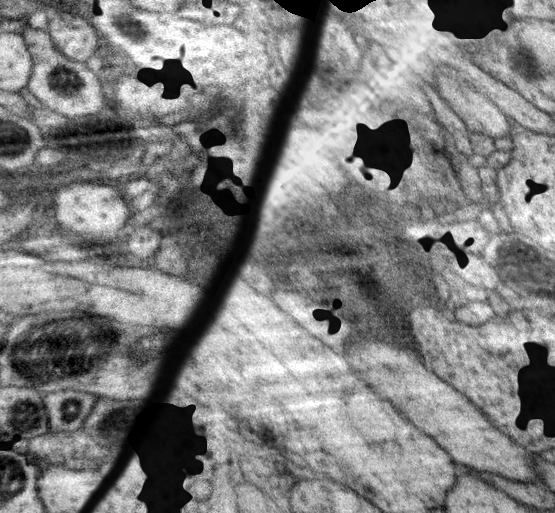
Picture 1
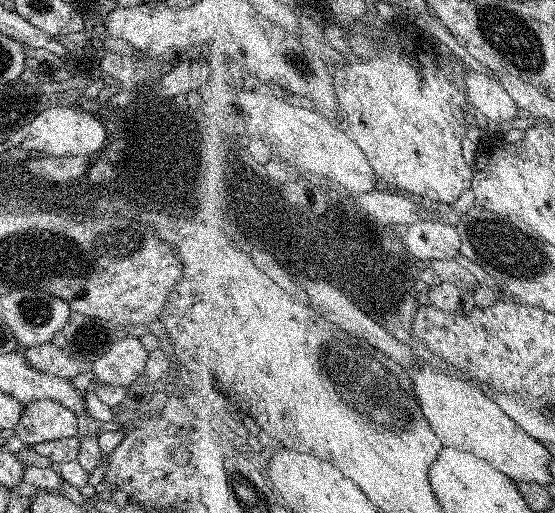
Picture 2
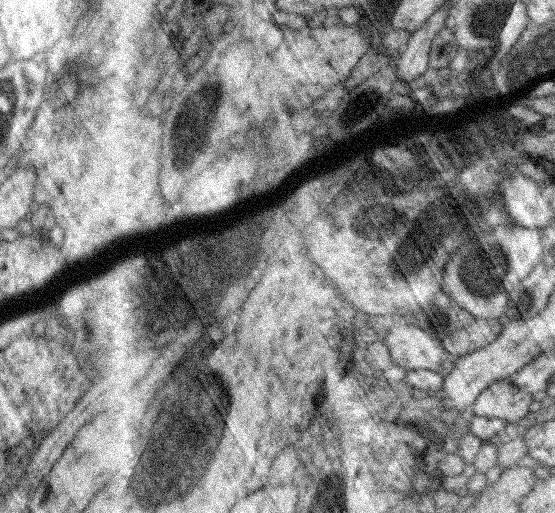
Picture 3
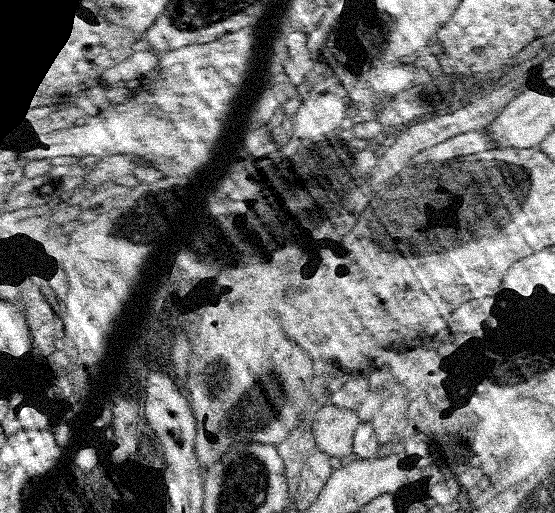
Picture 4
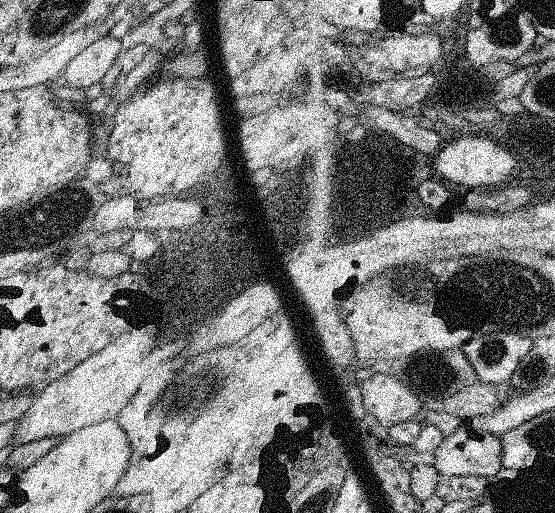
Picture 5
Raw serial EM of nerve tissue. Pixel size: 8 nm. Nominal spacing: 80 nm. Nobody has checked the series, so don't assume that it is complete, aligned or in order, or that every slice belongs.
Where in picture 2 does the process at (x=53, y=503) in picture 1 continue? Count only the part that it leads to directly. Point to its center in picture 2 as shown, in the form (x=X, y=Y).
(x=43, y=421)

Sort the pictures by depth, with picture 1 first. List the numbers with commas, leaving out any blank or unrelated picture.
1, 5, 2, 3, 4

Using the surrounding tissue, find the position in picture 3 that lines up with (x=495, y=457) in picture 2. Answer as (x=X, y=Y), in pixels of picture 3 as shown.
(x=94, y=489)

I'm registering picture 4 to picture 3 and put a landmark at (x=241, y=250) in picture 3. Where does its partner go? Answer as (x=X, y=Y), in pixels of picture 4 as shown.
(x=288, y=230)

